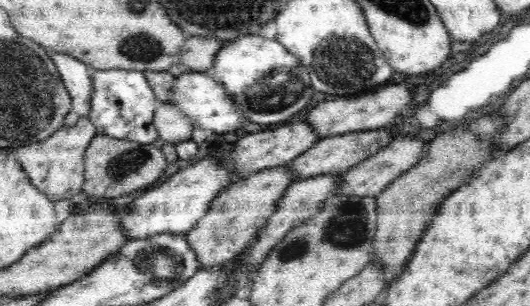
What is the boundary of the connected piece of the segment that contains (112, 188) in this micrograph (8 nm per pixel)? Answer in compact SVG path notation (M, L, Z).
M97 132L88 144L83 158L85 179L81 190L88 198L116 198L140 188L147 190L155 185L166 171L166 157L161 149L141 142L120 140Z

